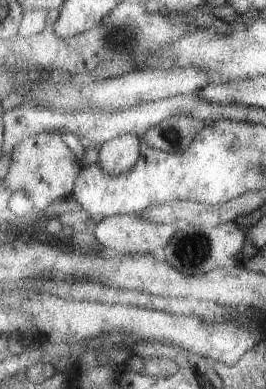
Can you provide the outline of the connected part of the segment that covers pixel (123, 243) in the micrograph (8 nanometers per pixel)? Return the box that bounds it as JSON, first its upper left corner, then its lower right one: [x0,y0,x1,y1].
[94,214,178,254]

